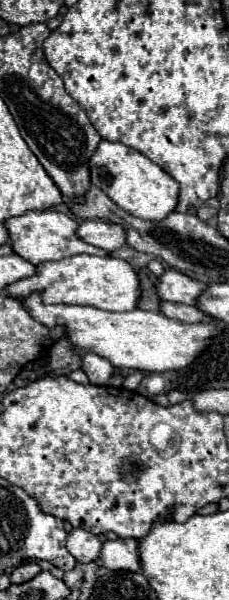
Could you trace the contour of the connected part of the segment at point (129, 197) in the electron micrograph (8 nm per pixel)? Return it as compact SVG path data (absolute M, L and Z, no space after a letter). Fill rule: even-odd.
M101 141L93 157L89 159L89 173L91 173L91 185L99 187L103 193L109 195L109 199L115 205L119 205L121 209L139 219L161 221L177 205L177 193L179 193L177 181L171 175L167 175L159 165L155 165L151 159L147 159L143 153L123 143Z

